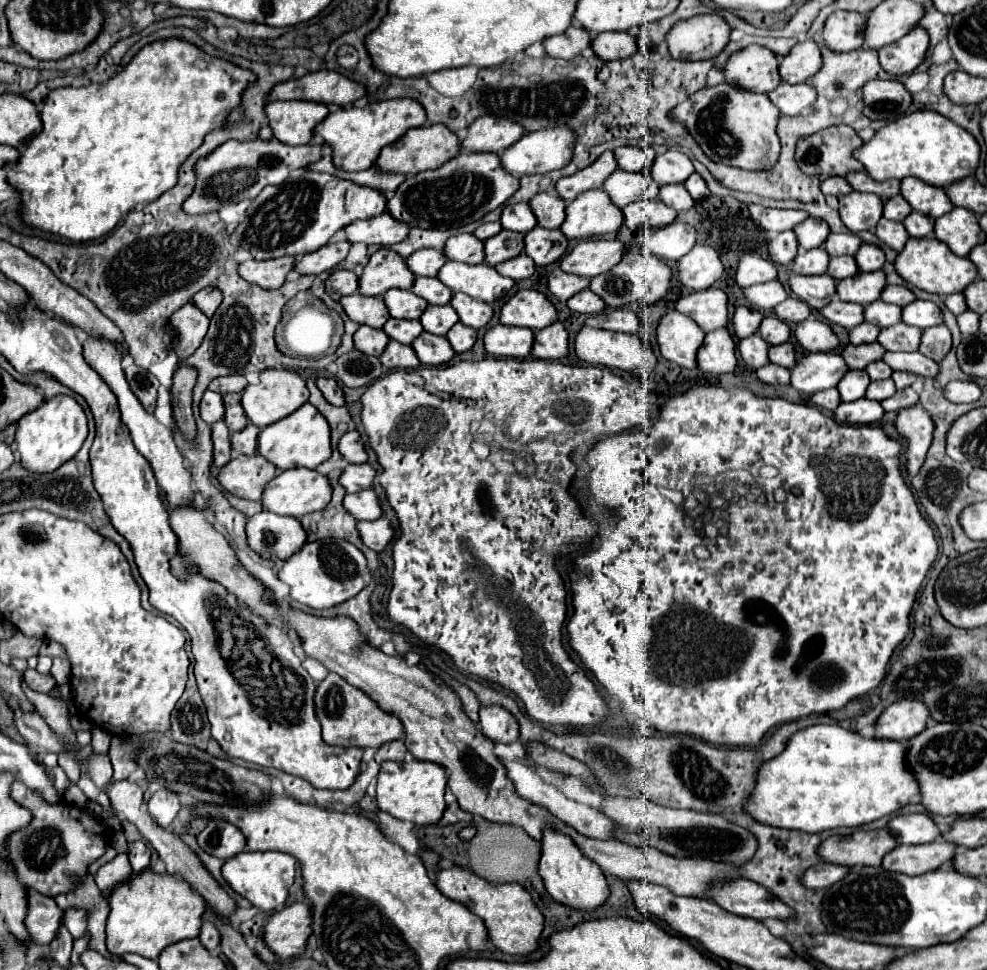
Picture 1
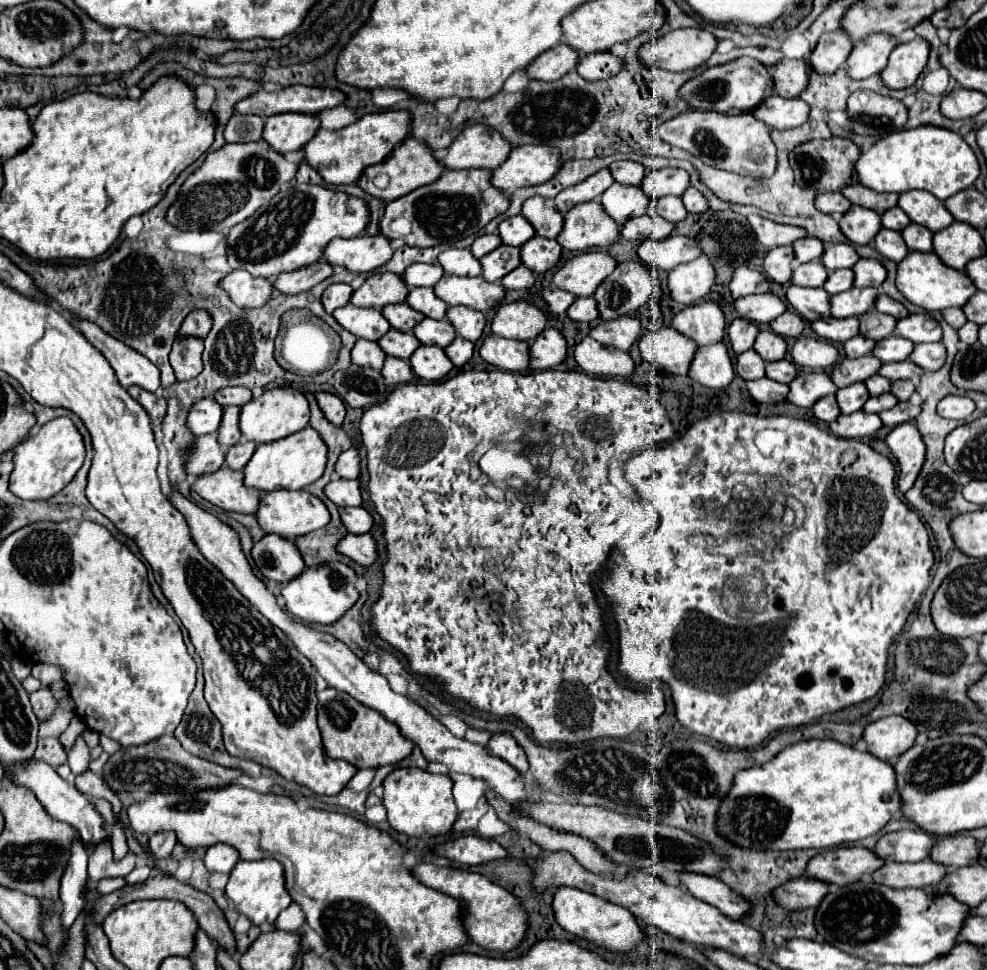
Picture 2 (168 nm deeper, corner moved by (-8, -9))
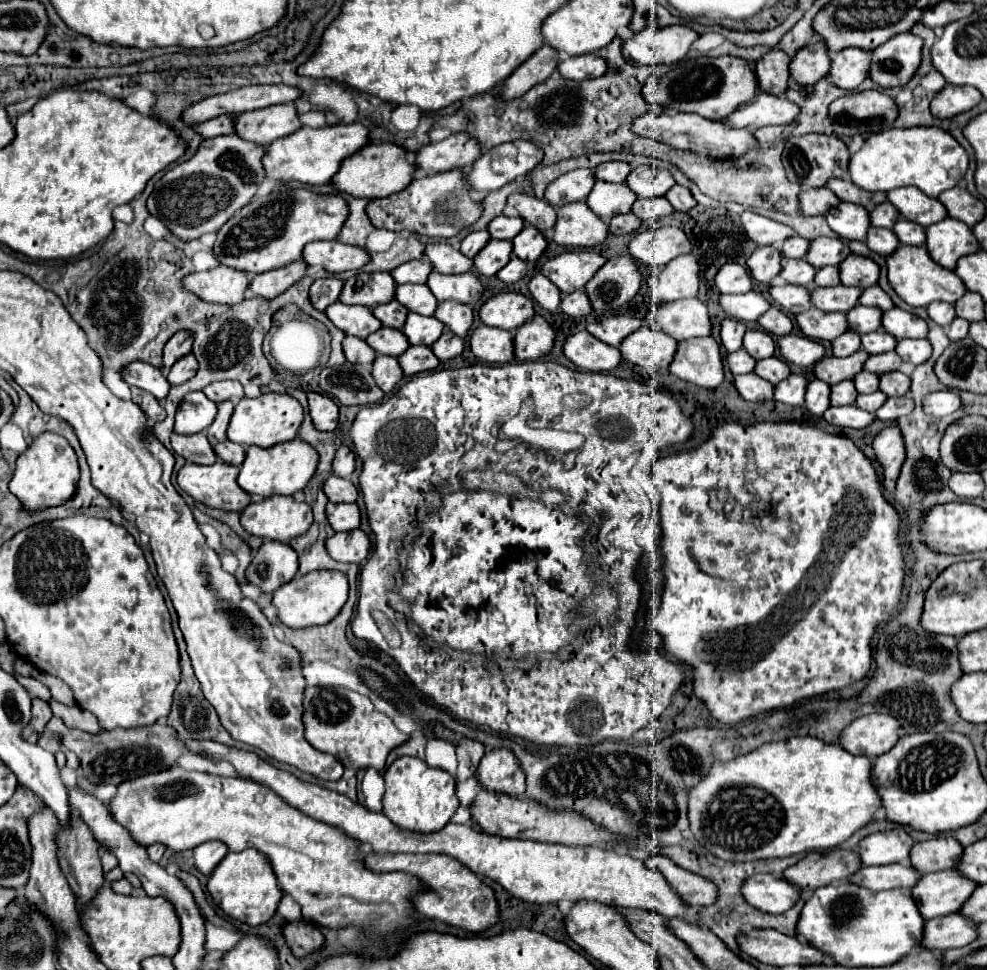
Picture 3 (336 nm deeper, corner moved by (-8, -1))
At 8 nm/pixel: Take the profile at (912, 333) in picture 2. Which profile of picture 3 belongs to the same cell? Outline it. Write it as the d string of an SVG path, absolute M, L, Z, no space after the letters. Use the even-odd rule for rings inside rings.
M898 307L884 313L884 329L898 339L904 339L904 337L922 339L928 335L928 323L924 319Z

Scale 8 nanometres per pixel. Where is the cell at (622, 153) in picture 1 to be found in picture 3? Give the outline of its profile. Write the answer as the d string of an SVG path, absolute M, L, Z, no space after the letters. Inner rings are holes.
M608 161L594 169L598 179L610 181L610 183L624 183L630 171L632 171L632 167L626 161Z

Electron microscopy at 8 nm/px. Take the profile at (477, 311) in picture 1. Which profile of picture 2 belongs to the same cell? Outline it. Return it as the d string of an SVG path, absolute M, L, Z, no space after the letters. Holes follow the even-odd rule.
M462 305L448 307L446 317L452 323L452 327L456 329L456 333L468 341L478 341L482 335L482 329L486 325L486 319L480 311L474 311L474 309L468 309Z

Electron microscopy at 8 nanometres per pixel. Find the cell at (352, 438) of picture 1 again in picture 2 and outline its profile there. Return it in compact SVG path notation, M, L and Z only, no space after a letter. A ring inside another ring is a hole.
M348 449L338 457L336 473L342 479L358 479L358 475L360 475L360 457L358 457L356 449Z

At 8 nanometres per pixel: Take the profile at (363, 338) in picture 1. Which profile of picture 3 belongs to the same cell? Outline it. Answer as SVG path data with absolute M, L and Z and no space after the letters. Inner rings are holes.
M348 335L342 341L342 347L344 347L344 355L350 363L374 363L374 359L376 359L376 351L364 339Z

